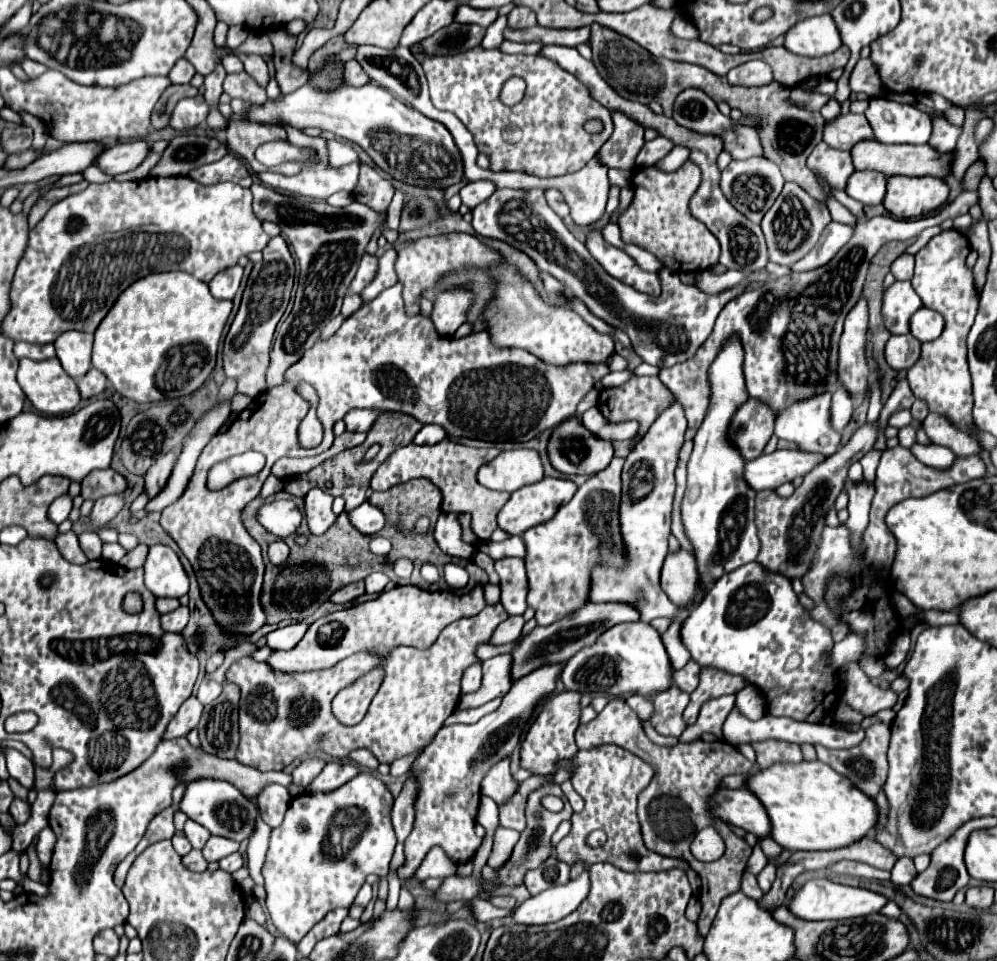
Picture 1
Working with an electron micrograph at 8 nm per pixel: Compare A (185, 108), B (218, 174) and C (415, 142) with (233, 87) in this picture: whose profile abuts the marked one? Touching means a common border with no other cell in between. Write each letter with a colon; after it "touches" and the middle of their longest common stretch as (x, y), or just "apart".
A: apart
B: apart
C: touches (259, 105)

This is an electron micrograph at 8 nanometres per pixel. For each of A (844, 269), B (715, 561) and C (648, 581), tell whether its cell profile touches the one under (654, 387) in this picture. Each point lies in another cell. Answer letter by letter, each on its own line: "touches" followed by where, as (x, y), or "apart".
A: touches (665, 386)
B: apart
C: touches (655, 419)

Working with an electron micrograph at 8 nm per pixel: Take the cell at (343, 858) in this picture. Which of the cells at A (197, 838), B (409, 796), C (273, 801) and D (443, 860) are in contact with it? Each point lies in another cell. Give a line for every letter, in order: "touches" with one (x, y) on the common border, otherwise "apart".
A: apart
B: touches (391, 821)
C: touches (284, 815)
D: apart

